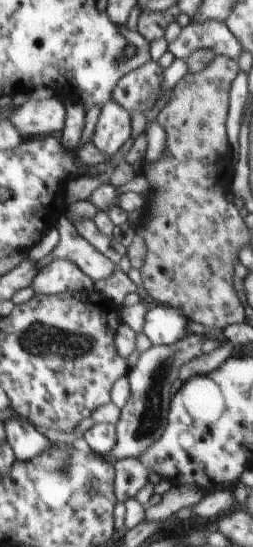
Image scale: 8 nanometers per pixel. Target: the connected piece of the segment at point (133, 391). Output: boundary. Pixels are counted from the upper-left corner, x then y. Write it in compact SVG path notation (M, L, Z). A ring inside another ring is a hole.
M211 330L208 336L187 334L183 340L172 345L151 345L149 350L141 353L135 367L130 367L127 374L130 384L130 399L121 409L116 425L117 444L109 455L103 457L111 464L127 457L138 457L148 446L159 440L168 423L170 402L172 399L171 384L179 376L179 369L185 362L209 353L224 341L218 341Z

